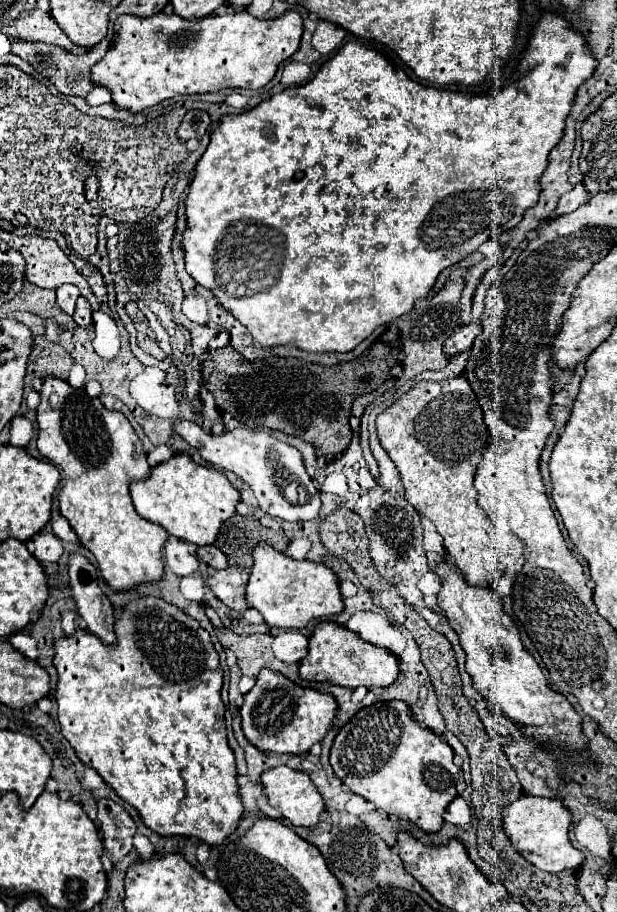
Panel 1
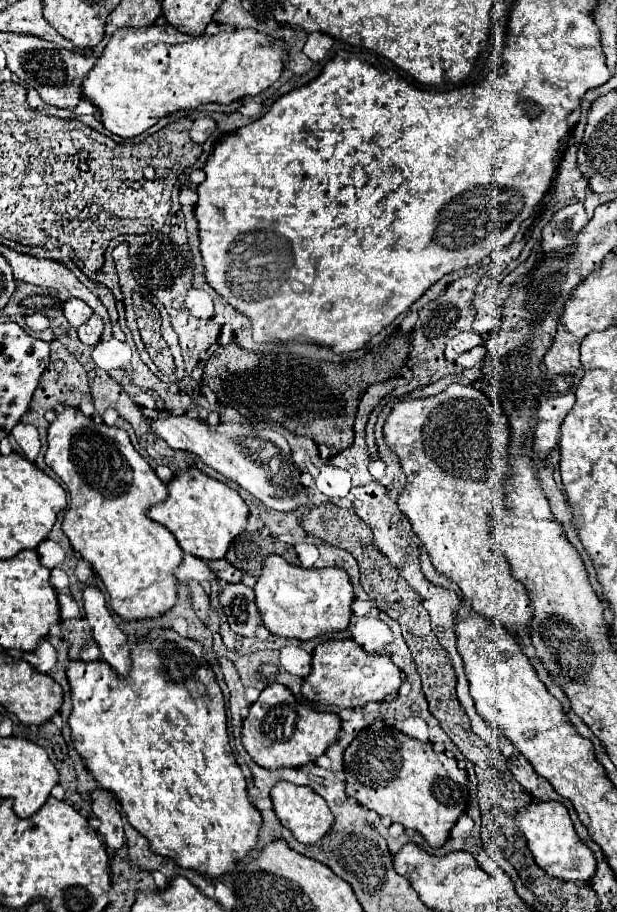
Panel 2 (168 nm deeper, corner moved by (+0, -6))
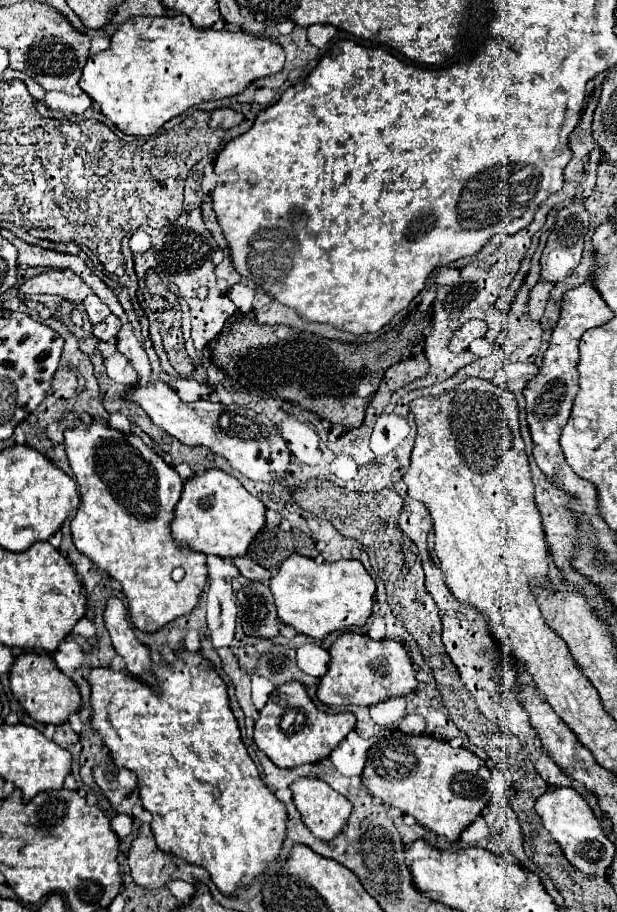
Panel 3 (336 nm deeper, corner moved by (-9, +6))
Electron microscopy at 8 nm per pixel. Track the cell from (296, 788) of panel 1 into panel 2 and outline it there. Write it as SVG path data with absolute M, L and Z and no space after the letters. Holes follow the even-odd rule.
M277 782L271 790L271 800L273 800L275 814L281 820L281 824L289 828L301 844L315 844L329 832L329 828L335 822L335 816L331 814L327 802L307 786L295 786L291 782Z

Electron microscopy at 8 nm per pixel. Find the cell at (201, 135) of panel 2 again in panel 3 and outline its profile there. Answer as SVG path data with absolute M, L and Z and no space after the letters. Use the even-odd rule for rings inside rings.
M230 108L212 110L212 112L210 112L208 126L214 128L214 130L218 130L218 128L228 130L228 128L232 128L232 126L238 126L238 124L242 122L242 118L244 118L244 116L242 116L240 112L234 112L234 110L230 110Z

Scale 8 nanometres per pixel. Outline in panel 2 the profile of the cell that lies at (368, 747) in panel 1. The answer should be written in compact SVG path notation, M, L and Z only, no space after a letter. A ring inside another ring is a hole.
M375 720L353 740L345 752L343 770L347 796L375 810L381 818L391 818L405 828L417 830L431 848L441 848L451 828L467 812L467 772L457 766L457 760L437 754L429 742L409 738L383 720Z

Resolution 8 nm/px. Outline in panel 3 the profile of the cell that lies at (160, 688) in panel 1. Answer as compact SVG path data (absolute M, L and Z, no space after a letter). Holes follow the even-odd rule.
M174 652L174 654L176 654L176 660L172 664L170 662L156 662L156 664L152 664L152 672L156 676L158 686L146 686L144 682L140 682L138 678L134 678L130 672L124 672L124 670L114 672L112 668L90 668L88 682L90 682L90 688L92 688L92 728L102 736L102 744L110 750L112 762L116 766L128 768L128 770L132 770L136 774L138 788L140 788L140 794L142 794L142 798L140 798L142 806L152 814L150 826L152 826L152 832L154 832L158 848L164 848L164 852L170 852L170 854L174 854L174 856L178 856L182 860L190 860L192 864L204 866L210 872L212 882L216 884L216 888L222 894L234 894L236 888L248 886L278 856L278 852L282 848L288 816L286 816L284 806L276 800L276 796L260 780L258 768L252 762L252 758L248 756L246 746L242 744L238 722L236 722L236 718L234 718L232 710L230 710L226 682L218 676L218 672L212 668L212 664L202 656L202 652L186 654L184 660L182 660L180 652Z

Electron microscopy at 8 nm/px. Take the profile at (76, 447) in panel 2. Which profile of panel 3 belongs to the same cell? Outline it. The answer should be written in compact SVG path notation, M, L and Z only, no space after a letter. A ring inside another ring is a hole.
M100 420L78 422L74 428L64 430L64 438L66 456L80 492L80 506L70 522L76 548L86 554L100 570L108 572L122 584L124 594L128 598L130 618L136 628L144 632L156 632L184 612L190 612L198 604L200 592L208 580L208 570L206 556L202 552L178 546L172 538L172 510L174 504L180 500L184 484L178 472L170 464L166 464L152 448L148 448L140 440L140 436L118 432ZM178 566L182 566L186 572L180 582L172 580L172 570Z

